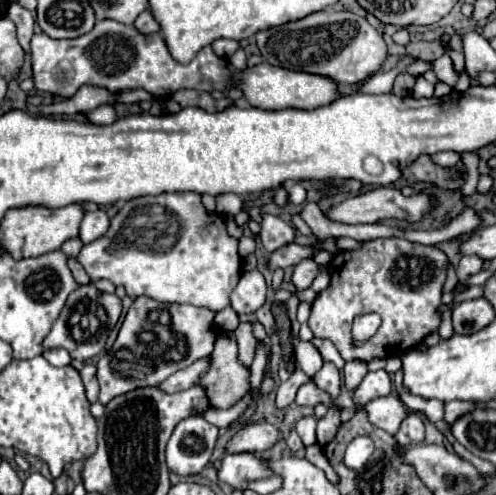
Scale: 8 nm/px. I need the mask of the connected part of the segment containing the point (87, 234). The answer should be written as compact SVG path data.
M103 210L85 212L85 218L83 218L83 222L81 222L81 234L79 234L79 238L81 238L85 244L101 238L101 236L109 230L109 222L111 222L111 220L109 220L107 212L103 212Z

